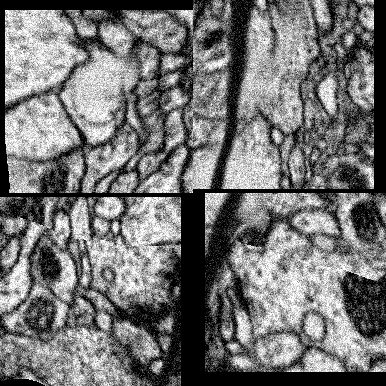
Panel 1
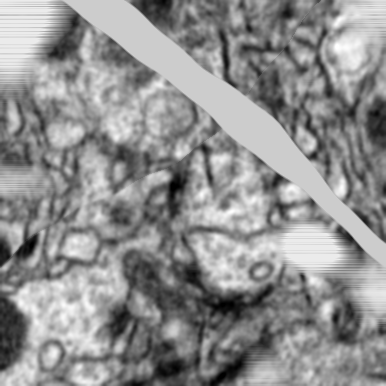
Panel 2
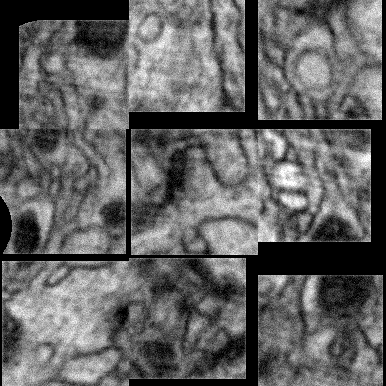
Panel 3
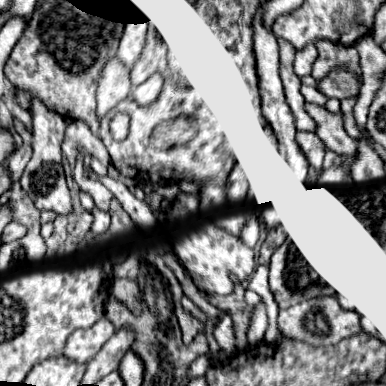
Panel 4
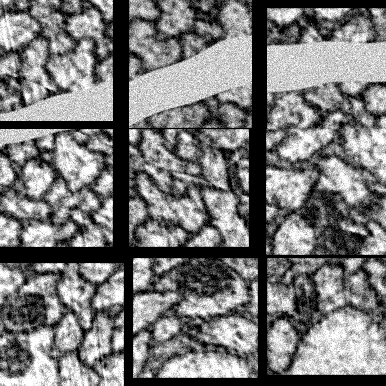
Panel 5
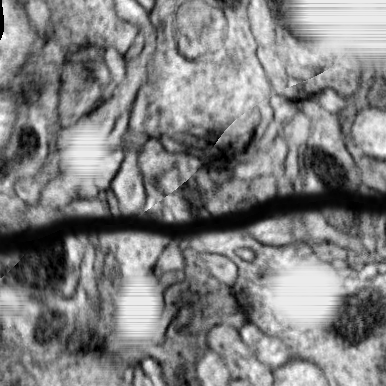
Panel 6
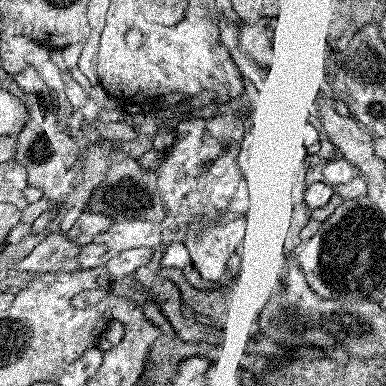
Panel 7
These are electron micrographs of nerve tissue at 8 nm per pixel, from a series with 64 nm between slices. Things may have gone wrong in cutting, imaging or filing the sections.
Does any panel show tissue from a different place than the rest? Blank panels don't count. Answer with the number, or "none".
5

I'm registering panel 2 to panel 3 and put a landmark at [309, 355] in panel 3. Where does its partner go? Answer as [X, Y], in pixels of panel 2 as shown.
[313, 330]

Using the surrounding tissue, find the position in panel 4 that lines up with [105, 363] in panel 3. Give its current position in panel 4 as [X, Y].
[97, 338]

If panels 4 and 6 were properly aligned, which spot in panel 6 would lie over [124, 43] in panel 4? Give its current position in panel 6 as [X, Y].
[270, 15]

